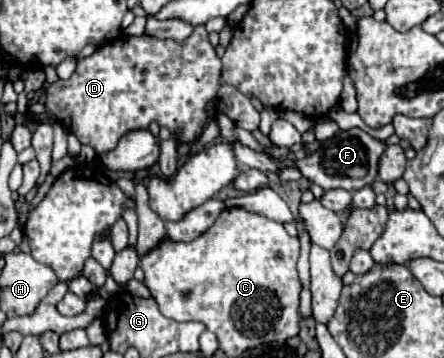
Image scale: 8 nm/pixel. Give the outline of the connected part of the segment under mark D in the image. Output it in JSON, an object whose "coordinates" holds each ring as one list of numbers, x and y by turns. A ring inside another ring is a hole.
{"coordinates":[[196,25,192,35,182,43,150,35,122,35,96,49,94,55,78,61,70,79,48,85,44,105,50,119,58,121,96,153,114,149,122,135,148,129,152,121,176,135,178,145,194,143,210,115,206,105,216,101,220,71,222,61,202,25]]}

